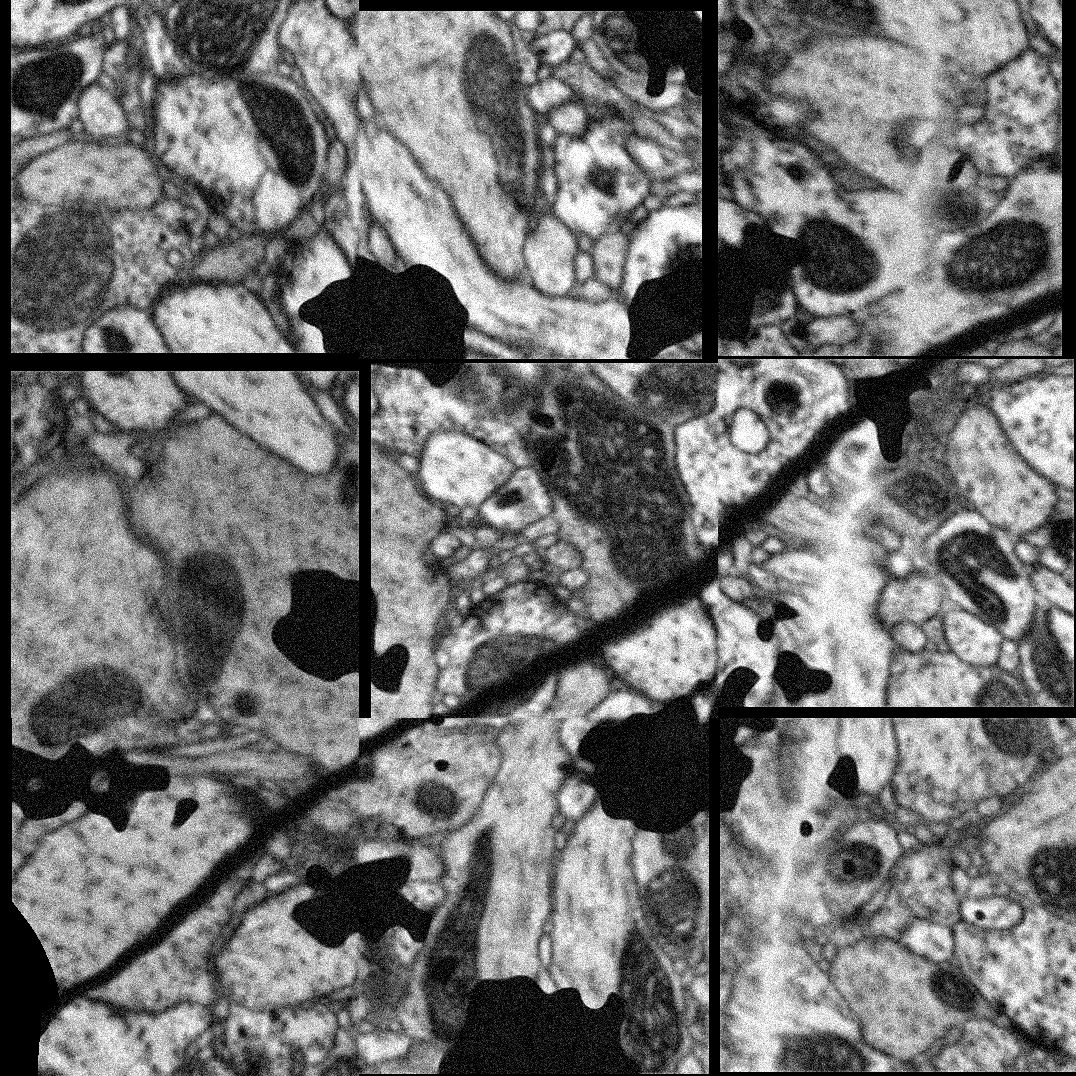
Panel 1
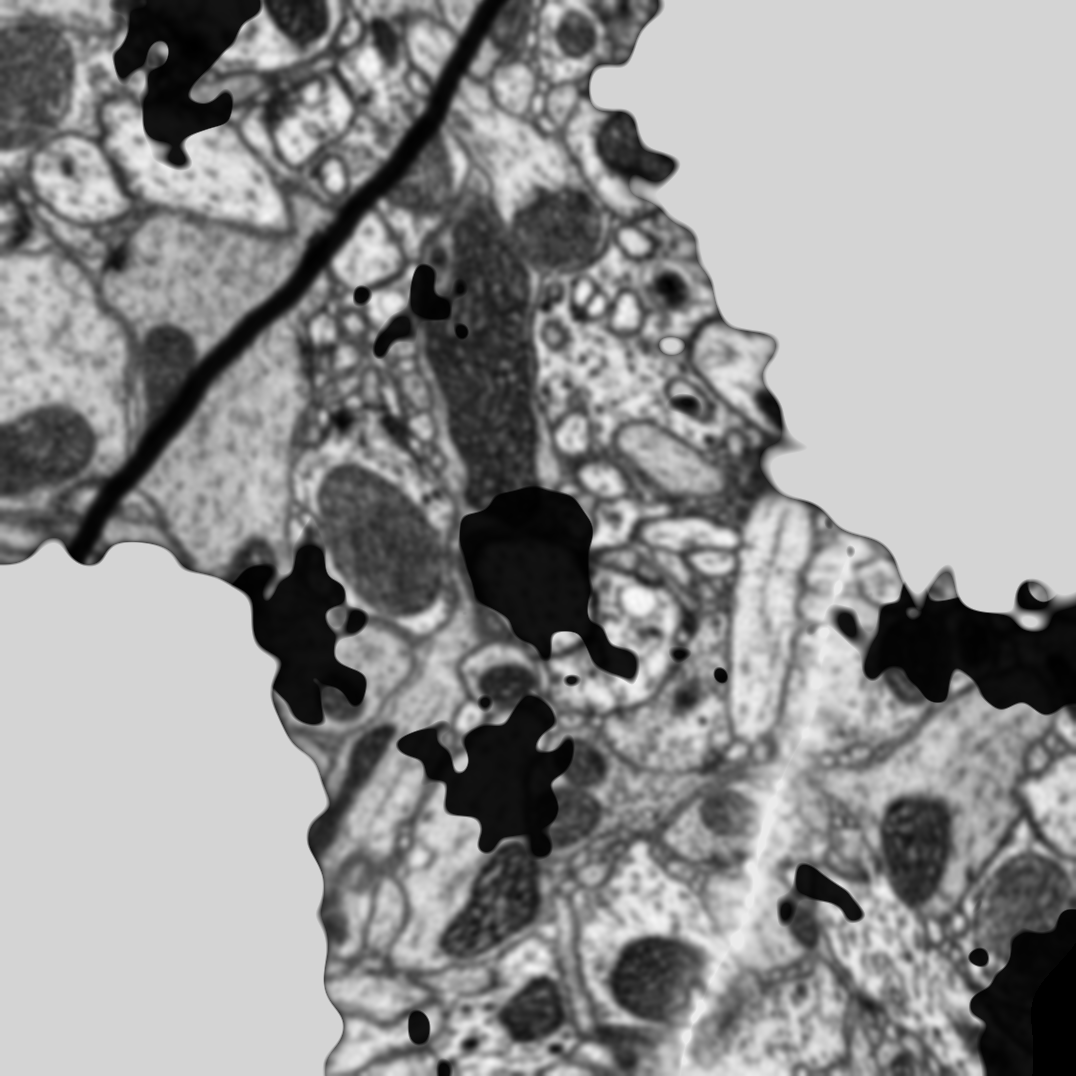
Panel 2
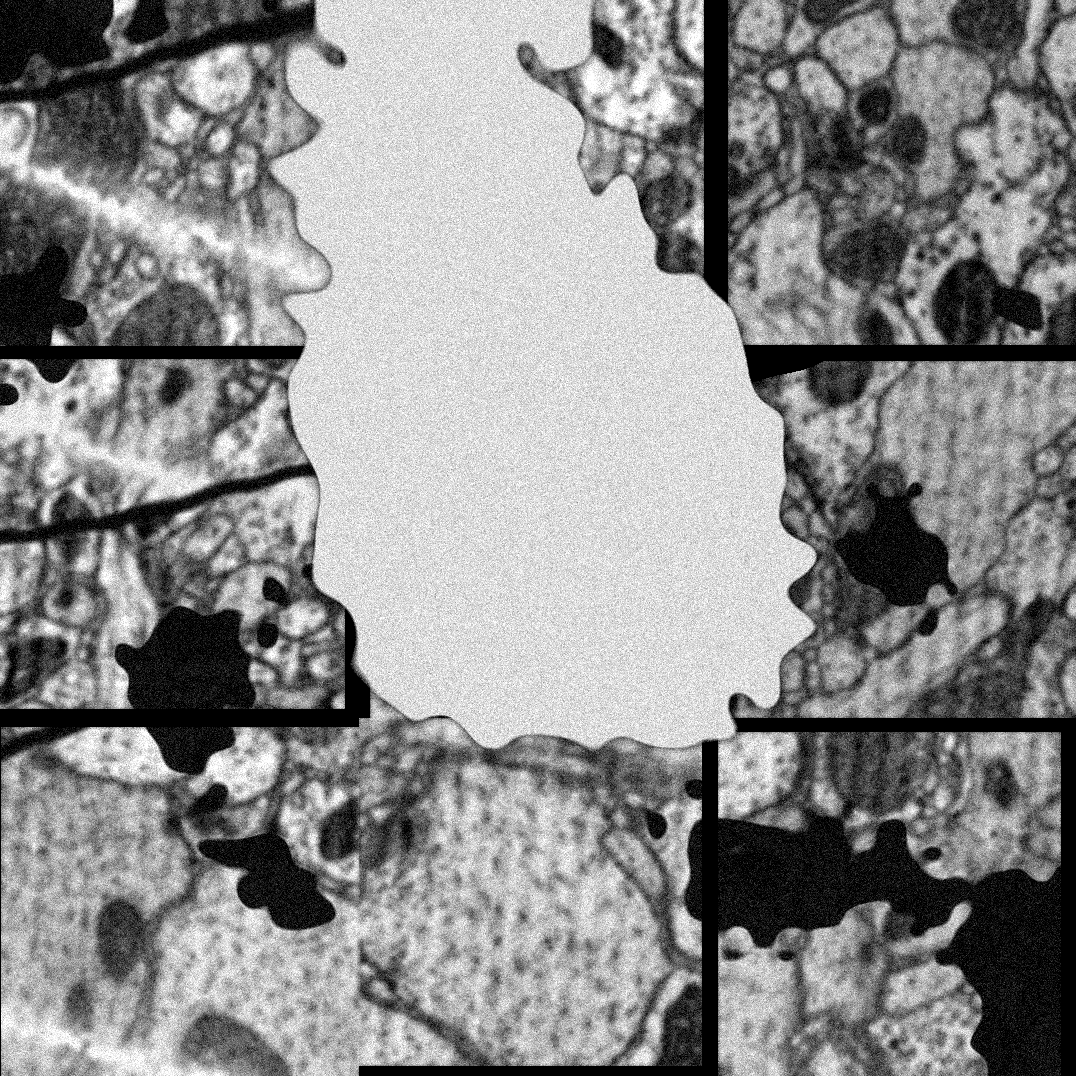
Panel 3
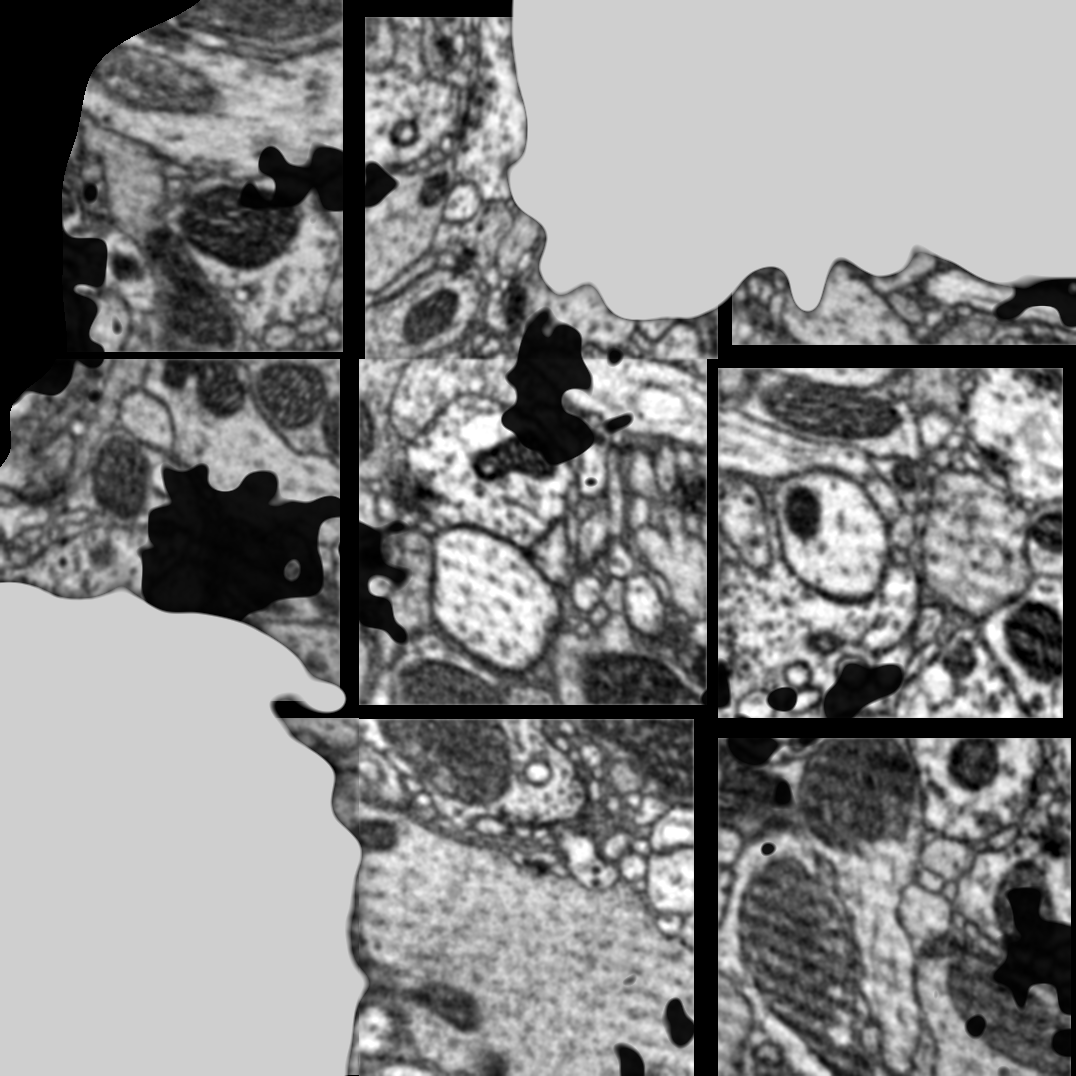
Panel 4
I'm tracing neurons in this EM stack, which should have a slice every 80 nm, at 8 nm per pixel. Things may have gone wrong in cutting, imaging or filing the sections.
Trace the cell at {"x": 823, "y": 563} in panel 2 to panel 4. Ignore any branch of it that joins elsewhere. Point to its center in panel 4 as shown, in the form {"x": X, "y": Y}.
{"x": 678, "y": 352}

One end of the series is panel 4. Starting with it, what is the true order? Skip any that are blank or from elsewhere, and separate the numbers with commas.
4, 3, 2, 1

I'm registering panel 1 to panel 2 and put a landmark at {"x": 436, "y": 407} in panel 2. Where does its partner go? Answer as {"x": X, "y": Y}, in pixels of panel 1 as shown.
{"x": 595, "y": 558}

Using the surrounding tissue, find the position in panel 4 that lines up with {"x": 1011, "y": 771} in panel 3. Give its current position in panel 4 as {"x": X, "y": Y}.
{"x": 371, "y": 849}

